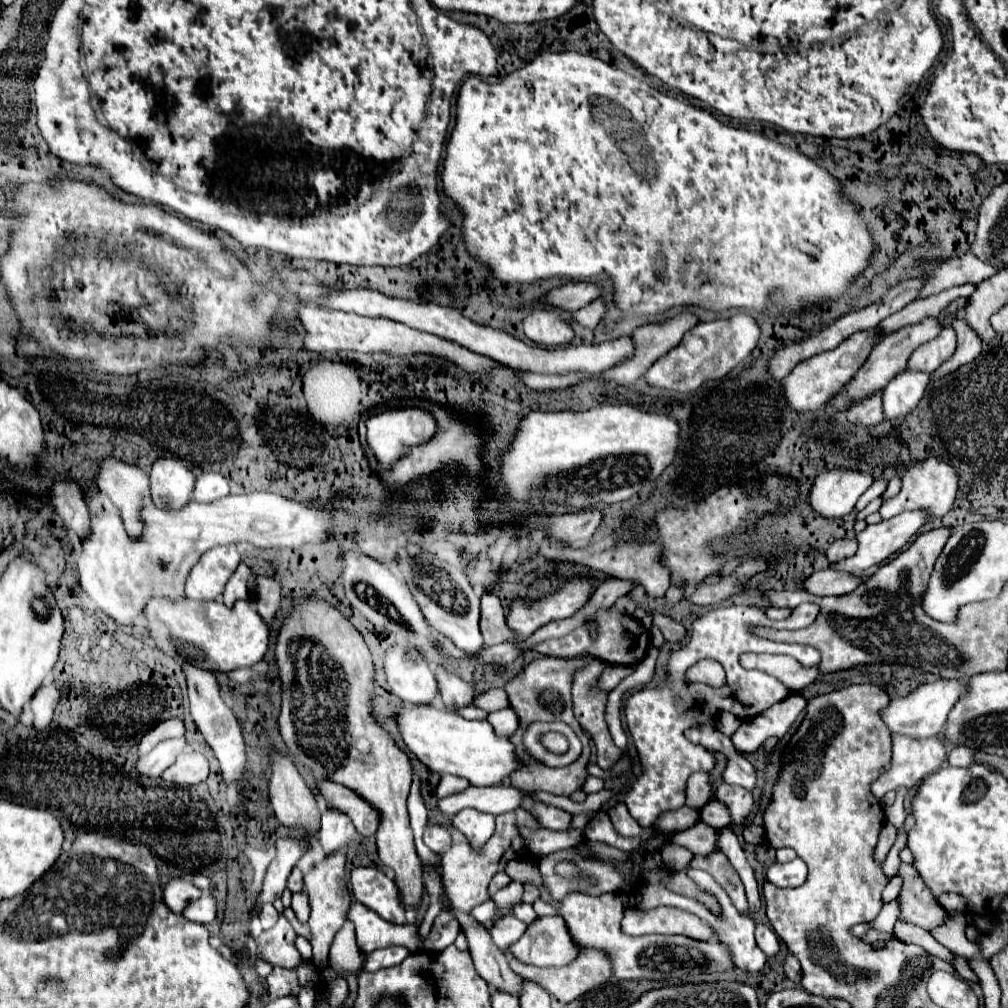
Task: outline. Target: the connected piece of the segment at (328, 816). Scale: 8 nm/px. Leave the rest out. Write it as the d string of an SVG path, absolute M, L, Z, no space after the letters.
M332 808L322 810L322 824L318 832L320 846L326 854L334 850L344 850L350 838L354 836L354 824L344 816L344 812L332 812Z

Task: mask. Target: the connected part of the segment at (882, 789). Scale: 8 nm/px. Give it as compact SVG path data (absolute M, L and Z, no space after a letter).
M892 734L892 768L890 772L884 772L874 784L872 784L872 794L880 800L886 792L904 786L904 788L912 788L918 786L928 774L936 772L946 760L946 746L942 742L942 738L934 736L928 740L914 740L908 736L896 736Z

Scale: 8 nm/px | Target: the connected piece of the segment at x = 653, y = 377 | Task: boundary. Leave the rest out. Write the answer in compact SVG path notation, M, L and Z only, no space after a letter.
M744 312L734 314L726 322L720 320L700 322L684 334L682 342L676 348L672 348L668 354L658 358L648 368L644 380L650 386L662 390L694 392L700 386L704 386L708 380L722 380L730 370L742 364L744 358L748 358L750 352L756 348L758 336L760 336L760 326L754 322L752 316L746 316Z

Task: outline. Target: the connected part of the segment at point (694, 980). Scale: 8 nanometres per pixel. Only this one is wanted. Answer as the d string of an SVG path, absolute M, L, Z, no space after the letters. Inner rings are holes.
M512 860L506 870L510 870L512 880L526 880L540 888L542 900L550 902L560 910L564 916L572 938L582 948L604 948L614 964L614 976L618 980L664 980L670 984L700 984L708 982L710 976L734 970L732 954L728 946L722 942L708 942L708 940L694 940L688 936L668 936L668 934L646 934L646 936L626 936L620 932L622 915L613 918L617 911L624 911L622 898L618 894L604 894L604 896L584 896L584 894L570 894L562 902L554 902L548 892L544 890L540 872L536 862L532 860ZM617 904L621 904L617 907Z

